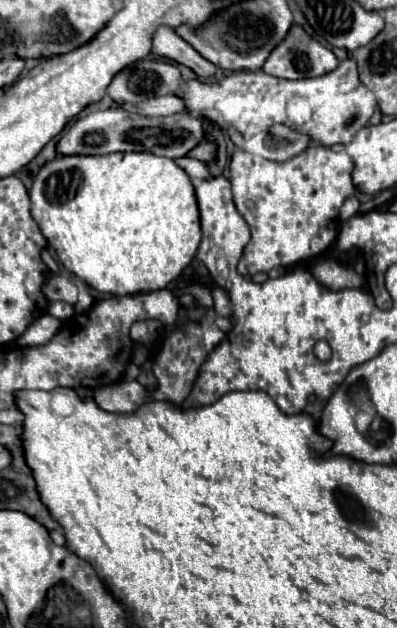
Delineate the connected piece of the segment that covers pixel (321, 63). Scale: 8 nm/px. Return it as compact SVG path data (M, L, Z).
M295 25L289 29L287 37L269 53L261 69L267 75L281 79L305 79L325 75L337 65L337 57L327 47L309 37L301 25Z

